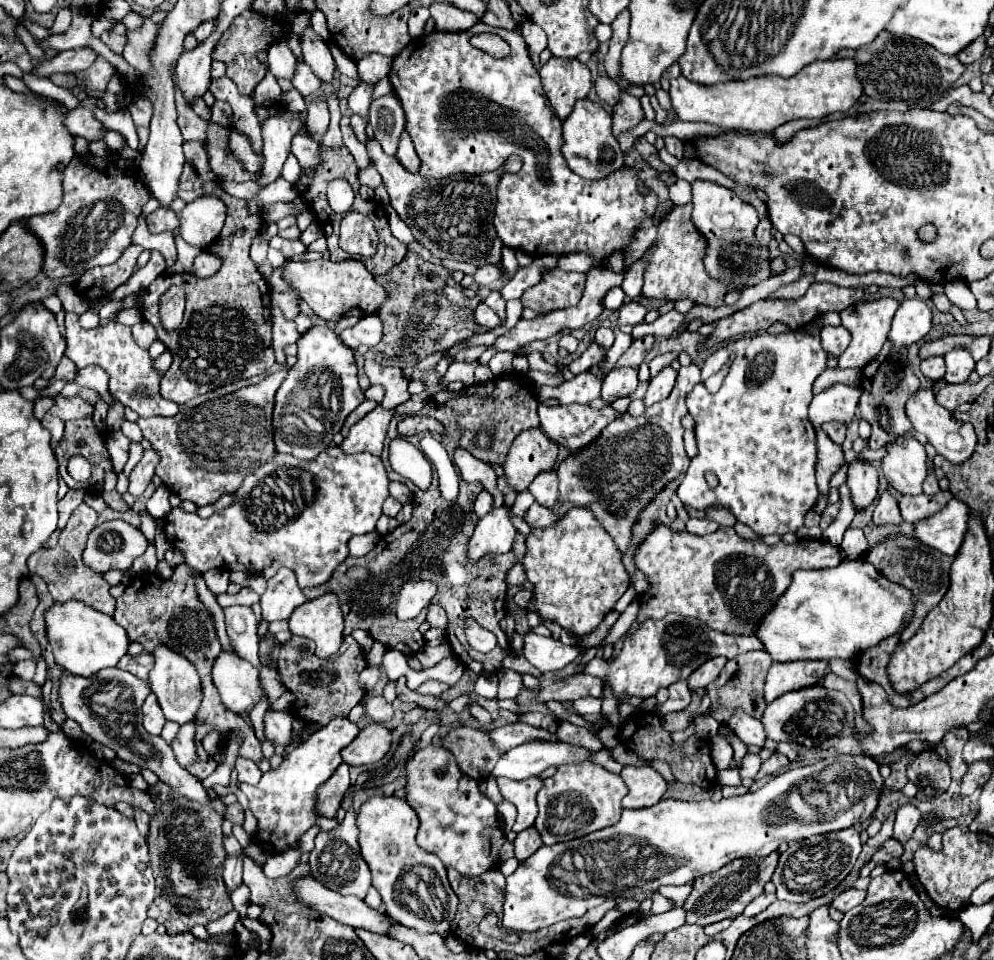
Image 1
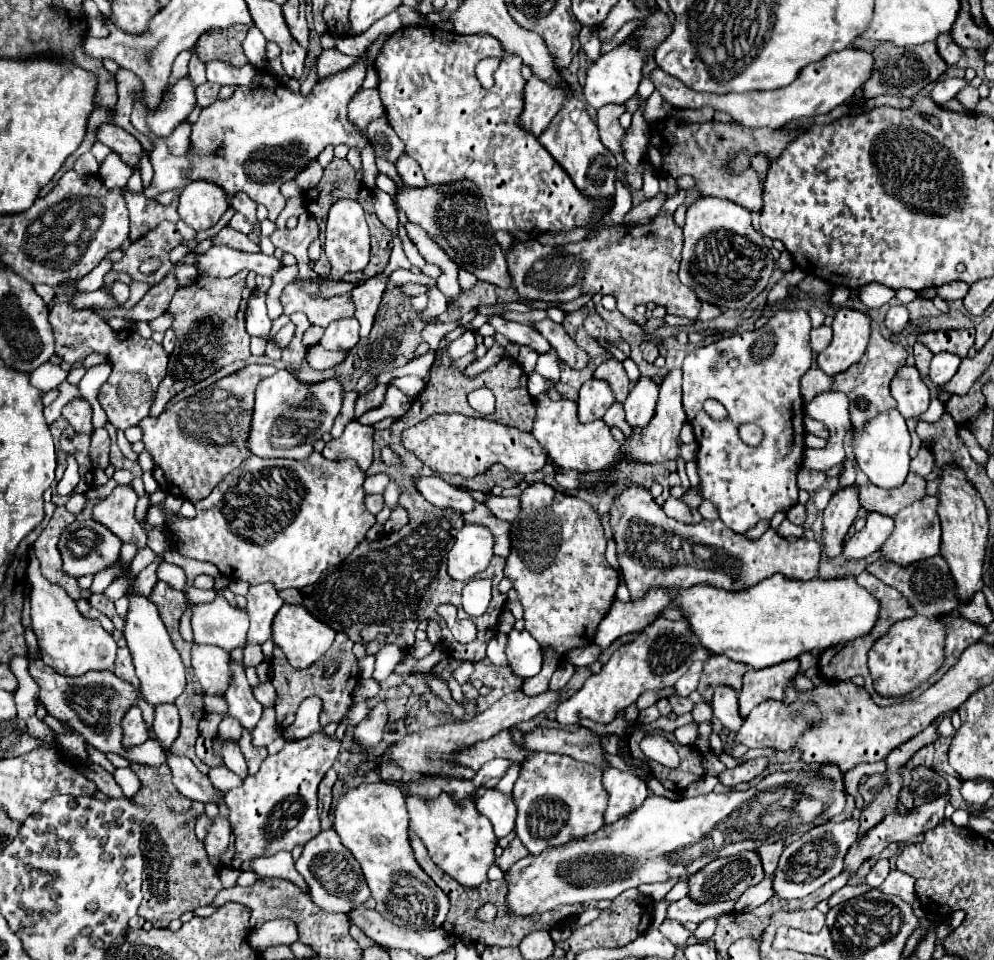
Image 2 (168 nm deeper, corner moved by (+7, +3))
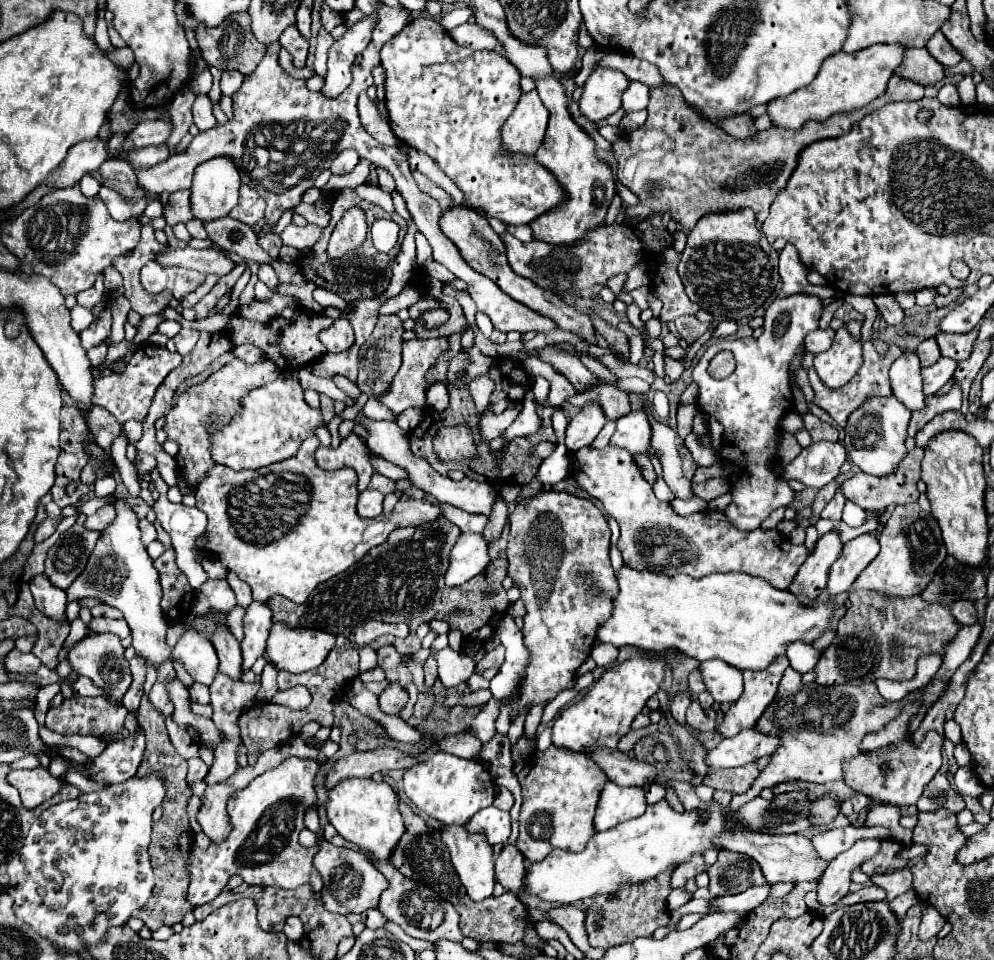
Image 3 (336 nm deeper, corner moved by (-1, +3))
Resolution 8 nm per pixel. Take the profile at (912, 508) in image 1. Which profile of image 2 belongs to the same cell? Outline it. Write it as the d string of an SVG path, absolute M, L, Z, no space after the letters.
M910 472L906 482L898 488L884 490L874 484L862 484L858 486L858 498L860 498L860 506L866 508L868 512L894 516L902 508L910 506L914 500L924 498L924 488L926 488L924 478L918 478L918 474Z

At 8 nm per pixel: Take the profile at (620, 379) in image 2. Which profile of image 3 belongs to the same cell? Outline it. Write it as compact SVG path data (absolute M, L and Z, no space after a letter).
M598 384L594 386L594 390L588 390L586 394L579 394L569 398L568 401L582 409L588 402L602 402L602 408L606 410L608 420L610 418L620 418L626 412L630 412L630 400L628 400L628 392L622 392L616 386L610 384Z

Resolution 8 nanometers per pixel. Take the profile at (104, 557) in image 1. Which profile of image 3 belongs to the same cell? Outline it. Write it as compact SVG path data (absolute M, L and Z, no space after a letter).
M78 514L76 524L62 532L48 550L44 574L50 578L50 582L54 582L54 586L62 590L66 590L82 574L96 540L102 536L98 530L88 530L84 522L86 516Z

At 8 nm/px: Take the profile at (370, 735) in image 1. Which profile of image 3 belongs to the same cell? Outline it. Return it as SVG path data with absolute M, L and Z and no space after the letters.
M390 684L382 694L380 694L380 710L384 714L392 714L398 716L400 710L406 706L408 702L408 692L404 688L400 688L398 684Z

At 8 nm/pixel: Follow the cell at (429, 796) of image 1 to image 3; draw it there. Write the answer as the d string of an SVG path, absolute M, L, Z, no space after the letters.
M442 824L440 828L442 834L442 842L446 844L448 852L450 852L450 862L454 866L454 870L460 876L460 882L464 884L468 896L472 900L484 900L494 892L494 854L492 854L492 844L488 844L486 834L482 832L468 832L466 826L448 826Z

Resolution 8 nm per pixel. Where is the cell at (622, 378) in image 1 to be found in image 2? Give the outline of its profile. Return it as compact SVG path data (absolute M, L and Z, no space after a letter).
M602 380L584 382L578 398L578 420L592 422L602 418L612 402L614 402L614 394L606 382Z

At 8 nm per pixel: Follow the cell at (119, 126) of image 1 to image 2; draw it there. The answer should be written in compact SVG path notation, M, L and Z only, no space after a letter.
M142 156L142 160L140 160L140 173L141 173L141 179L143 182L144 188L148 187L152 181L154 171L153 167L150 163L149 156Z

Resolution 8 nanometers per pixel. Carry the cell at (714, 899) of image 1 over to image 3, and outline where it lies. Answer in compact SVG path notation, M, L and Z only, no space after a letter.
M720 850L718 860L714 866L708 868L710 876L710 894L712 896L726 896L744 892L750 886L764 886L768 884L758 862L750 856L730 850Z

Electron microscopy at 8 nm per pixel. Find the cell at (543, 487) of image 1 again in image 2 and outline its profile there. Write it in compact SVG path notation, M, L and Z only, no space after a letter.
M530 484L520 496L520 520L512 522L510 530L510 554L506 558L504 576L512 582L512 588L518 592L518 600L524 606L524 628L538 640L544 648L552 648L560 660L564 654L592 644L594 632L610 610L614 594L618 588L618 574L606 562L606 538L600 524L600 516L592 504L586 500L556 492L548 484Z

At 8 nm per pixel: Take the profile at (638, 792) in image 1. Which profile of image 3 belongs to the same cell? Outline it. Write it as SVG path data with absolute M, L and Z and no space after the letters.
M608 780L602 794L600 794L600 802L598 802L596 818L594 818L594 828L598 832L610 830L610 828L618 826L620 822L642 816L646 806L648 806L648 802L646 802L644 790L640 790L638 786L622 788L622 786Z

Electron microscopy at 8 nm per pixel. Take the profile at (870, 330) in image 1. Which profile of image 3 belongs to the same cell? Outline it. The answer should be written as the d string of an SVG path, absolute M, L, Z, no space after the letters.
M846 326L836 332L830 350L814 356L814 368L828 388L842 388L858 374L862 366L862 342L856 340Z

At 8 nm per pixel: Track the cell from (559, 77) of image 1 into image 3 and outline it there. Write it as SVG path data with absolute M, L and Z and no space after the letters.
M538 90L522 94L518 106L502 126L502 144L508 152L534 154L542 144L548 118L550 114L538 96Z

